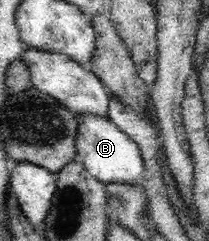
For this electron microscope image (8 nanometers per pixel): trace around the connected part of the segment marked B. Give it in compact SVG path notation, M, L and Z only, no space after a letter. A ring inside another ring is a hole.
M77 114L76 152L75 158L82 161L84 168L106 185L110 182L142 181L143 155L139 146L108 117Z

